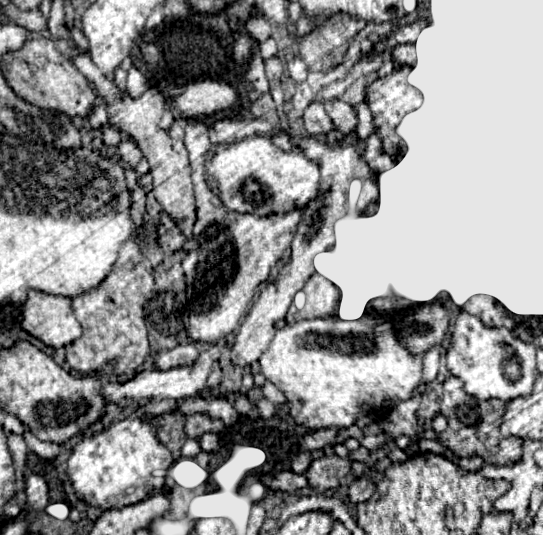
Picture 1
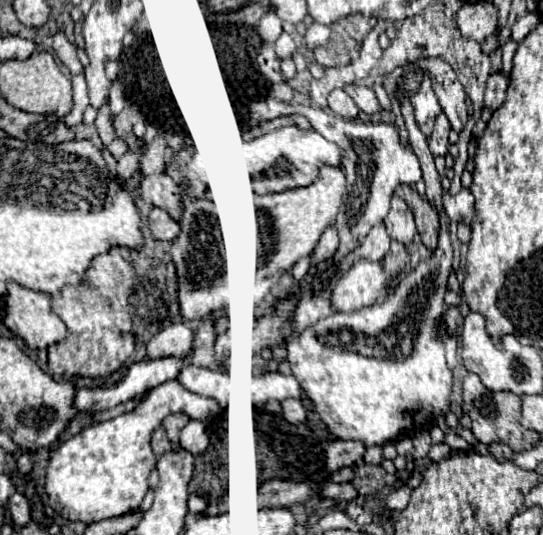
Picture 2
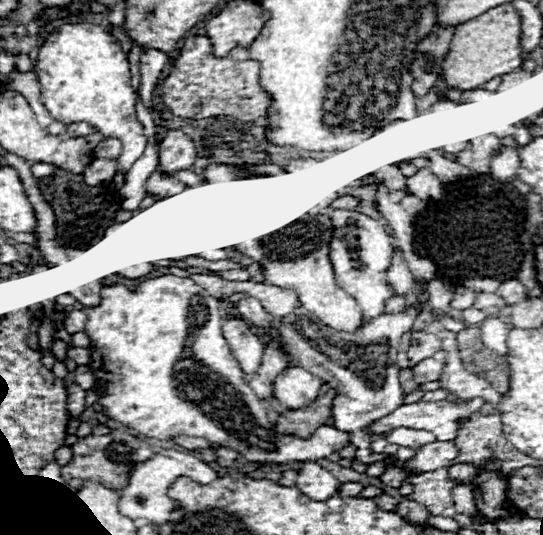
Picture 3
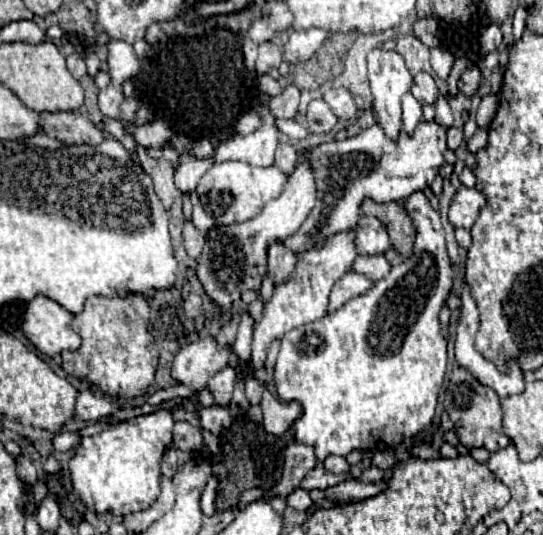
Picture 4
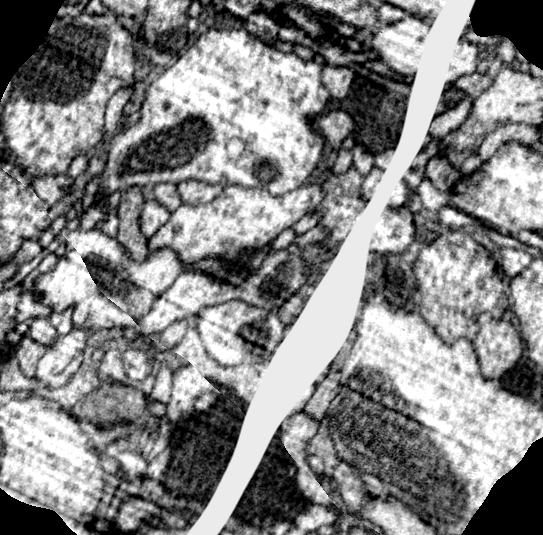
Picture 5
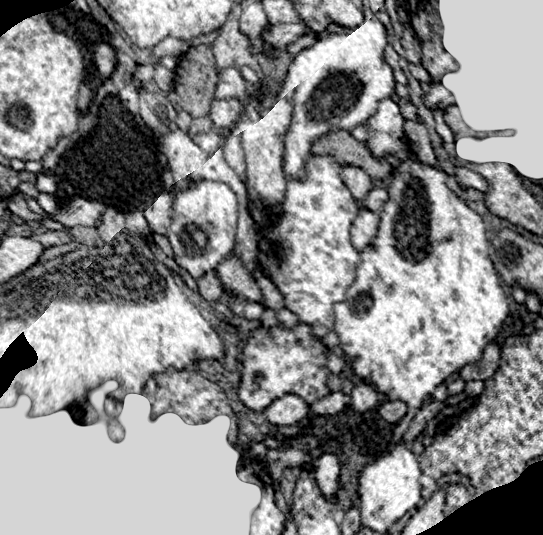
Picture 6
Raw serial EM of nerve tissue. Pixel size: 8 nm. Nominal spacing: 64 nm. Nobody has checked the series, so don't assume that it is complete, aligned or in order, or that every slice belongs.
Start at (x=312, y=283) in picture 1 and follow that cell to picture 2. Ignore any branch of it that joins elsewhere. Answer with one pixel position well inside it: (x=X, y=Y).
(x=363, y=284)

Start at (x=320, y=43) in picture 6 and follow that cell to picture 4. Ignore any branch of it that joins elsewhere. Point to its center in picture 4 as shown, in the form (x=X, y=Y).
(x=346, y=172)

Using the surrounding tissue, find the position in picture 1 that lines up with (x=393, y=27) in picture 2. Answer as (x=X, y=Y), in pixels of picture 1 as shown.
(x=379, y=36)

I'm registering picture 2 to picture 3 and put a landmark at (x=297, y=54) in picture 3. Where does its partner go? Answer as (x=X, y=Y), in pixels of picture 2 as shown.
(x=48, y=247)

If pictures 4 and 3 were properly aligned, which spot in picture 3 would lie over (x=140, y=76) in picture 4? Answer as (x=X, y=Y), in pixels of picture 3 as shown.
(x=483, y=175)

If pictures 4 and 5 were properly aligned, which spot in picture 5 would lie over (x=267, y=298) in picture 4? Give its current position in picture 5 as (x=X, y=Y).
(x=275, y=233)

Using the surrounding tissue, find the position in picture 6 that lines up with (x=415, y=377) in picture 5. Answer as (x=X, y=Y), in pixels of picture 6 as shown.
(x=129, y=325)

